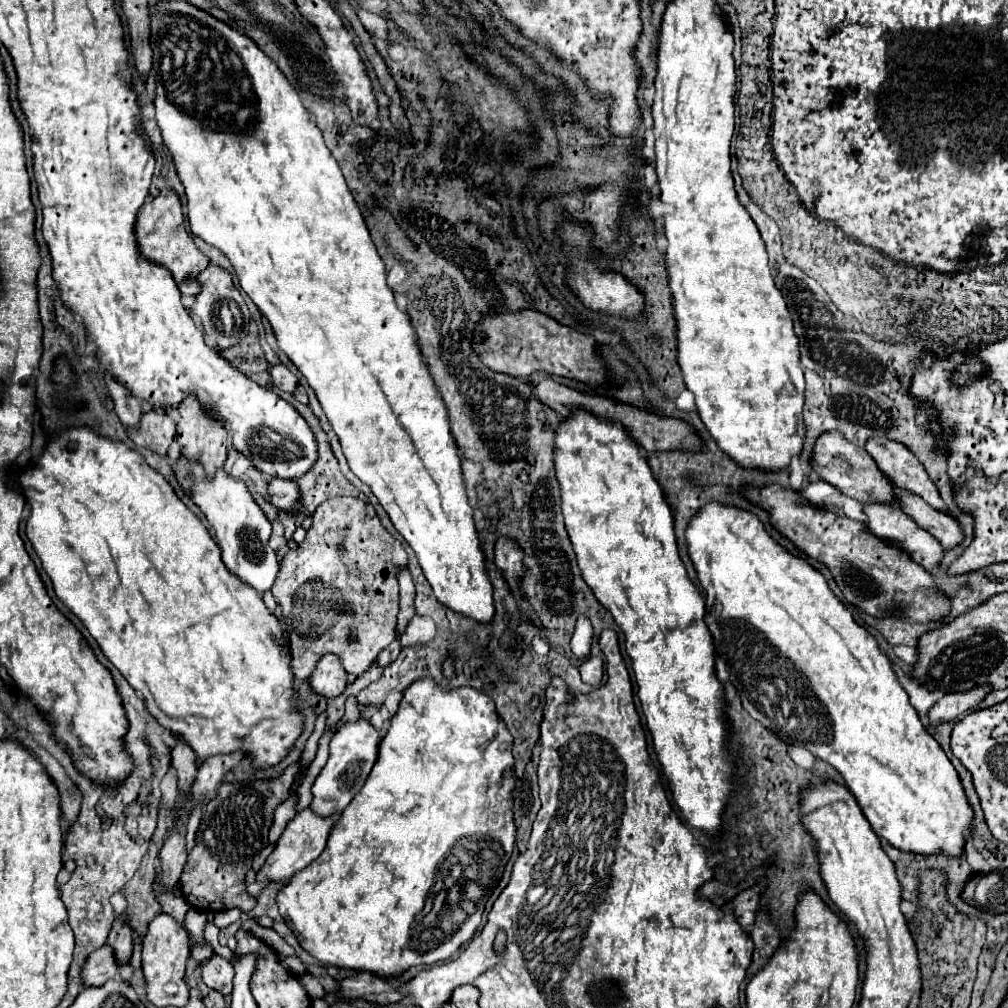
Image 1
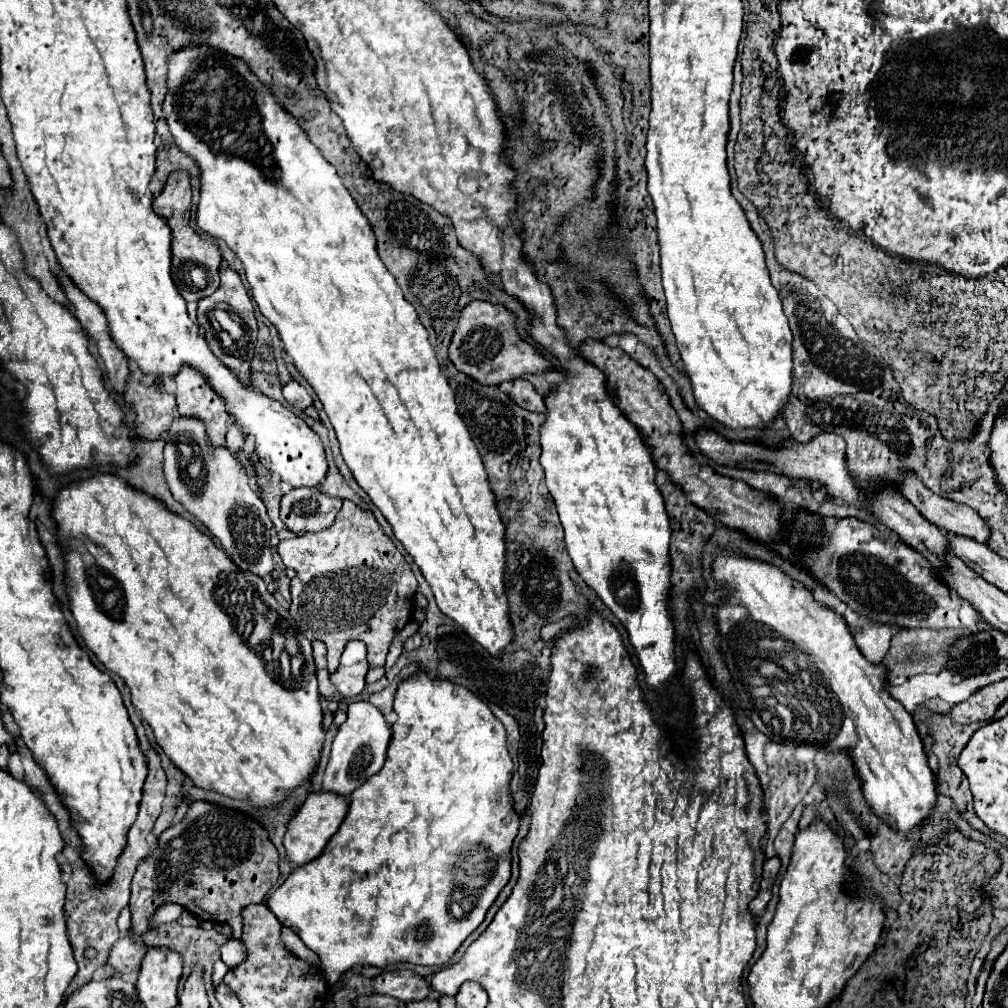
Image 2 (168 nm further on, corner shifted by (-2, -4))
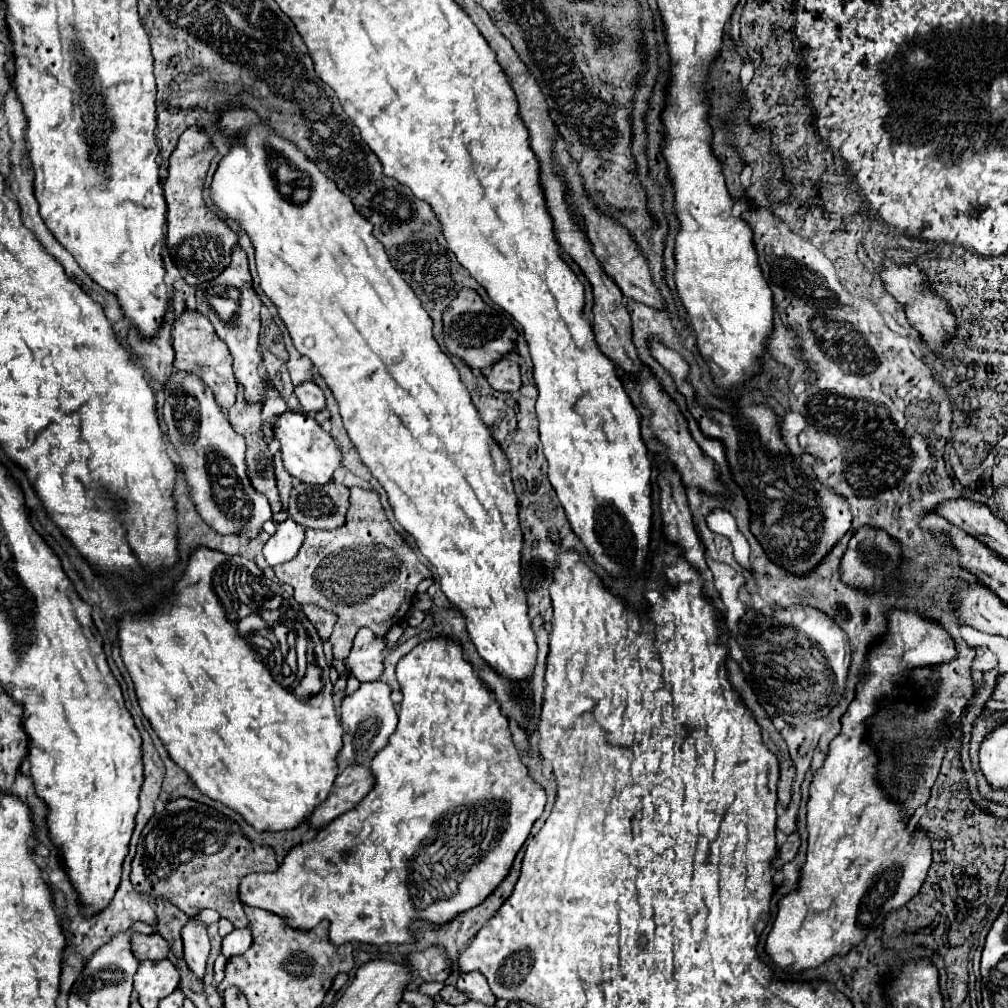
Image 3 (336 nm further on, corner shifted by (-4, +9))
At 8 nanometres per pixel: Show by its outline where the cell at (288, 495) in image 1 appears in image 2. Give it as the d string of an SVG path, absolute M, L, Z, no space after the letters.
M294 488L282 498L280 518L296 534L320 532L334 522L340 506L340 498L324 496L318 488Z

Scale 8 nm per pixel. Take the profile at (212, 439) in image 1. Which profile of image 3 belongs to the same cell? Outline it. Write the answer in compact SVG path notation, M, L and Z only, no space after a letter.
M186 309L174 323L172 345L176 351L174 369L182 371L182 373L192 373L200 381L204 381L204 385L212 389L216 403L222 407L224 413L228 413L228 409L236 401L236 391L238 391L236 381L234 381L234 373L232 373L234 359L232 359L232 353L228 351L228 347L224 347L224 343L220 343L220 339L216 339L216 331L214 331L212 323L208 321L208 317L200 315L198 311L190 313Z

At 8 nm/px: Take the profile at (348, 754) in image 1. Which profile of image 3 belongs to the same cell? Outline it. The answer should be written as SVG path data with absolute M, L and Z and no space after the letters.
M382 681L362 683L356 693L344 697L340 707L340 721L344 727L344 747L338 755L338 763L344 761L350 765L370 763L372 757L388 745L388 739L398 725L398 717L390 701L390 687Z

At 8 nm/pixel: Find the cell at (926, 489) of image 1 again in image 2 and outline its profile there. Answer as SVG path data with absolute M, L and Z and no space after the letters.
M908 472L902 484L902 494L934 526L946 530L948 534L966 536L980 544L988 544L990 528L986 520L982 520L982 516L978 516L978 512L972 510L970 506L956 504L938 494L932 494L930 490L924 488L924 484L914 474Z

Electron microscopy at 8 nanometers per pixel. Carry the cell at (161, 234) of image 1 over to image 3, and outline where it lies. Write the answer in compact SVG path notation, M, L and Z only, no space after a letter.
M190 127L182 133L176 149L170 155L168 177L164 181L164 199L168 203L168 237L166 245L170 251L170 259L176 269L182 273L188 285L198 285L218 277L230 263L230 253L236 245L236 233L220 221L204 203L202 187L206 179L206 171L212 161L212 145L210 139L200 133L200 129Z

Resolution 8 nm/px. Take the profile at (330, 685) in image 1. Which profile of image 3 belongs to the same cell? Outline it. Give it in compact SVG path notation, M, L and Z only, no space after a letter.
M360 629L352 651L346 659L350 673L358 679L358 681L376 681L382 675L382 661L384 661L384 653L386 653L386 639L384 637L376 637L370 629Z

